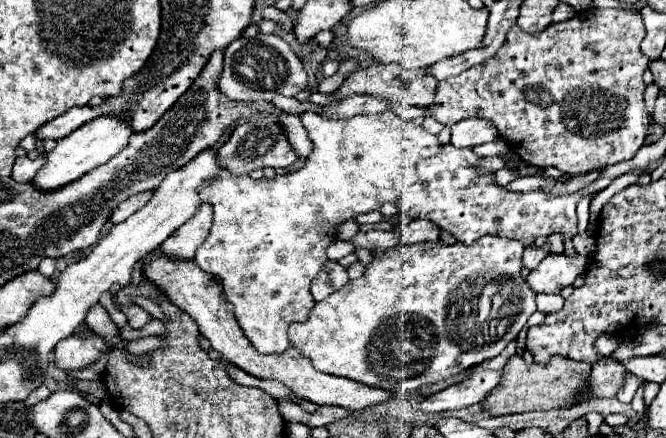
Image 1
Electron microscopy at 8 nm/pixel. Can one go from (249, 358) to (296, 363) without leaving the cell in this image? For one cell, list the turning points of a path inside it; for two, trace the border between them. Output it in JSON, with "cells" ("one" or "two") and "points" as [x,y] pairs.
{"cells":"one","points":[[273,361]]}

